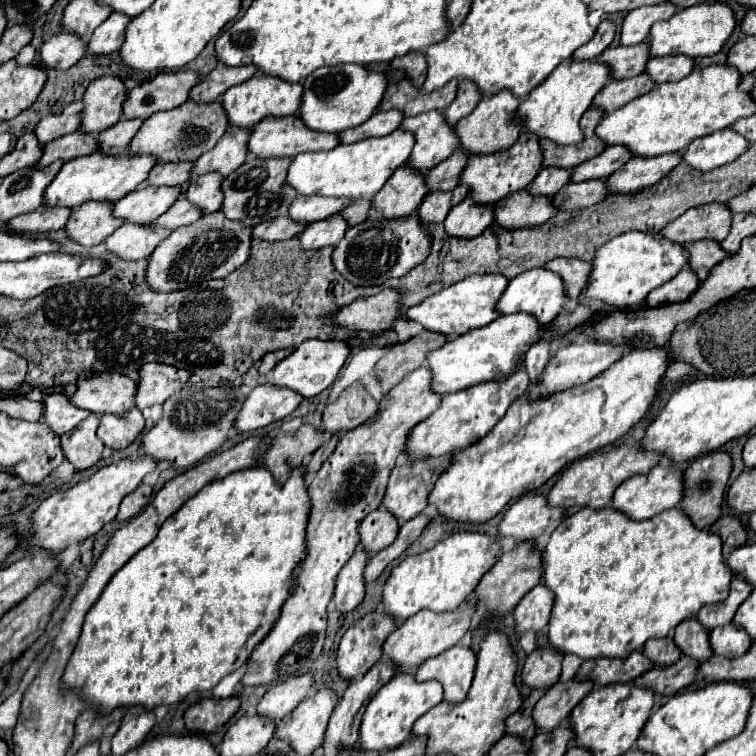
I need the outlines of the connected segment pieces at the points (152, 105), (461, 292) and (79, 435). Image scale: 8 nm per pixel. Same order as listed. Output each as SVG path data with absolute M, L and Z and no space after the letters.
M161 71L129 91L123 117L149 119L157 111L175 109L187 101L189 91L199 81L201 77L195 71Z
M471 275L471 277L467 277L459 283L427 297L419 305L409 307L403 317L423 325L427 331L441 333L447 339L459 337L463 333L467 333L469 329L489 325L491 321L495 321L499 317L499 313L495 313L495 303L499 301L499 297L505 291L507 283L509 281L501 275Z
M91 413L87 419L83 419L73 429L73 435L71 435L71 431L61 435L63 453L77 471L89 469L101 459L101 451L105 449L105 445L95 435L97 427L99 427L99 417L95 417L95 413Z

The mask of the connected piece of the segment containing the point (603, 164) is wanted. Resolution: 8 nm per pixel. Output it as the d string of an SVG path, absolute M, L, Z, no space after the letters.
M611 145L597 157L581 163L573 171L573 181L589 181L589 179L607 179L611 173L621 169L631 159L631 153L623 149L623 145Z

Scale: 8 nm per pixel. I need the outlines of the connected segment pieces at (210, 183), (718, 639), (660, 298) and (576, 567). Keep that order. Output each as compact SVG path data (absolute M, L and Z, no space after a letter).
M205 173L203 177L197 177L193 183L189 183L185 197L203 209L203 215L215 213L221 203L223 203L223 191L219 189L219 185L223 183L223 179L219 177L219 173Z
M731 623L731 625L721 625L719 629L711 629L711 647L715 655L723 655L723 657L739 657L743 653L747 653L747 649L751 647L751 637L747 635L747 631L743 631L739 625Z
M681 269L677 273L677 277L673 277L671 281L667 281L667 285L661 285L659 289L653 289L647 297L645 297L645 305L647 307L661 307L663 303L681 303L687 301L689 295L699 287L699 279L695 277L695 273L691 273L691 269Z
M673 507L667 513L659 513L659 517L651 517L647 521L631 521L631 517L623 517L621 513L615 513L615 509L581 509L575 515L567 517L551 535L547 547L543 549L543 565L545 565L545 585L555 593L555 605L549 621L549 643L561 651L561 653L573 653L581 659L595 659L595 657L621 657L625 659L633 651L641 651L647 639L653 637L667 637L671 629L675 629L681 621L693 617L703 605L719 603L727 599L729 583L733 573L727 569L727 563L721 553L723 541L715 533L707 533L707 529L697 529L693 521L679 509Z

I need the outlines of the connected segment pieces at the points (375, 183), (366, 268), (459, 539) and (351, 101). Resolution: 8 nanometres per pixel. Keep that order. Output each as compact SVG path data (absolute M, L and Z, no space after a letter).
M395 129L389 135L369 137L351 145L339 145L331 151L299 153L289 167L287 183L301 195L315 193L323 197L351 197L351 199L373 197L393 175L393 171L409 159L413 143L415 143L413 133Z
M417 213L399 219L363 221L347 229L345 237L333 251L333 265L353 285L383 285L391 277L403 277L415 265L427 259L431 249L431 233L423 229Z
M459 531L439 541L433 549L401 561L383 587L383 607L385 613L397 621L405 621L421 609L431 609L437 613L457 609L479 585L481 577L499 561L501 557L499 539L487 533Z
M335 65L317 69L303 83L303 105L299 117L309 129L341 133L345 129L357 127L367 121L379 107L383 93L387 89L387 75L379 71L369 71L363 65Z

